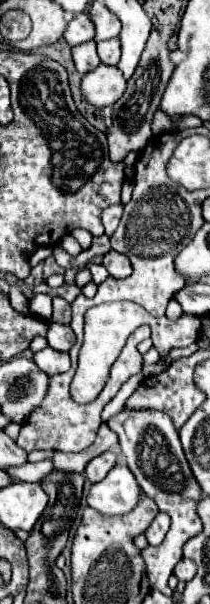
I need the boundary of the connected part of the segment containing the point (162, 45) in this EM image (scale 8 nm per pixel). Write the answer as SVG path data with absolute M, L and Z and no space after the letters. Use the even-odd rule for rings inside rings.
M154 28L150 32L150 38L146 42L144 54L140 58L140 66L134 70L132 78L128 80L128 88L124 92L124 96L114 104L114 112L112 112L112 126L106 130L108 136L108 156L112 162L124 162L124 158L130 152L142 150L150 140L152 140L152 132L150 132L150 124L154 118L154 112L160 106L164 88L172 76L172 60L170 60L170 50L168 44L160 40L160 32Z

